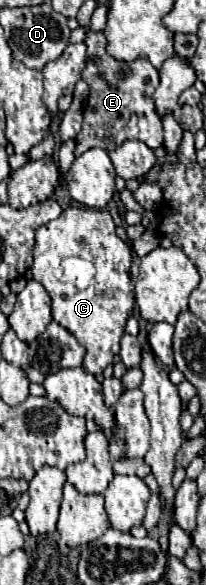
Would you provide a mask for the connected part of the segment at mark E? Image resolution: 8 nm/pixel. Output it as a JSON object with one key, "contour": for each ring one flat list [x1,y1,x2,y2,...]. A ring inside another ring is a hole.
{"contour":[[88,31,84,43,88,51,82,79,88,83,90,95,84,107,82,131,76,135,74,155,80,157,84,151,92,147,112,151,126,139,144,141,150,149,160,147,164,141,164,131,162,131,162,119,156,115,156,105,152,99,154,89,158,85,158,69,146,59,124,63,114,57,108,57,104,33]]}

